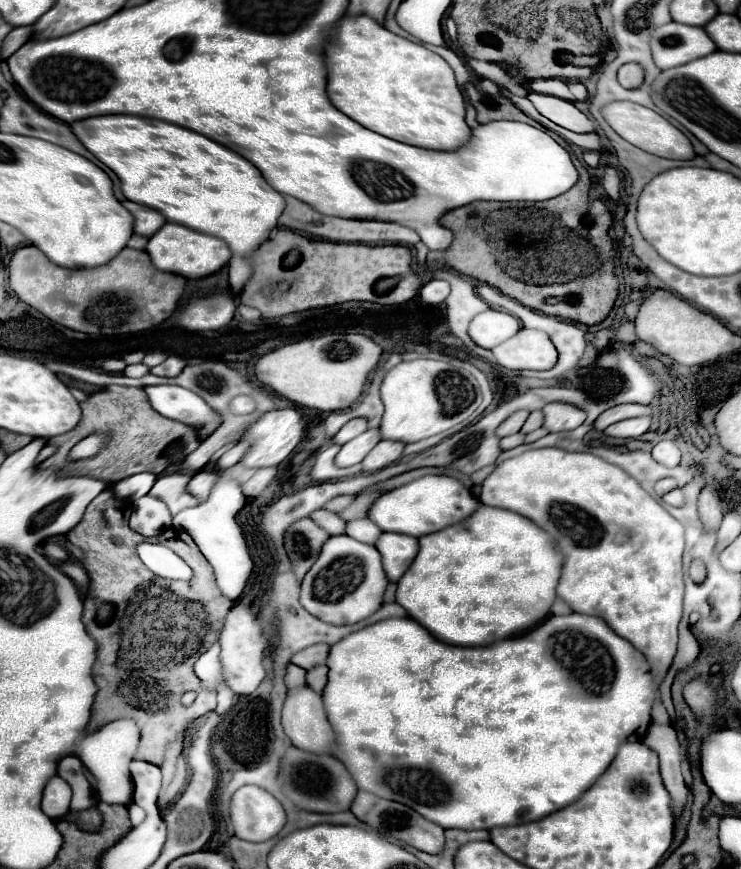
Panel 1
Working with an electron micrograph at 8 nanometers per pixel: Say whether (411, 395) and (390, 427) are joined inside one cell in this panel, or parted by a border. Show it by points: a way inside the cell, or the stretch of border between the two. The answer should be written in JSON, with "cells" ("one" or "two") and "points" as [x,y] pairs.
{"cells":"one","points":[[400,410]]}

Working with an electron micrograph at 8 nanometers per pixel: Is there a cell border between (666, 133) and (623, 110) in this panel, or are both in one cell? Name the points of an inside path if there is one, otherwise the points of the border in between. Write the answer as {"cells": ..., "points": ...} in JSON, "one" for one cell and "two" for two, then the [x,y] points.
{"cells":"one","points":[[645,123]]}

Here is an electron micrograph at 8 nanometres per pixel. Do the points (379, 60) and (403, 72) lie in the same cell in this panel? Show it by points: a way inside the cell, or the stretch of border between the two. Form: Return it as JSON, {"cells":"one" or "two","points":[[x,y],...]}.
{"cells":"one","points":[[392,66]]}

